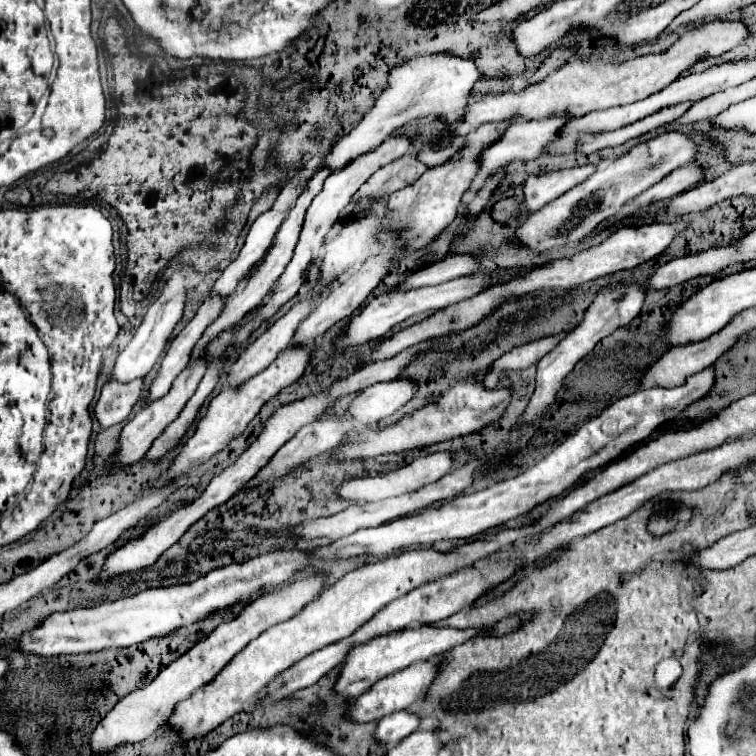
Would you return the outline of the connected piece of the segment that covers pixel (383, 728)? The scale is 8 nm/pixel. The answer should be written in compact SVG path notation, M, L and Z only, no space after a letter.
M396 711L386 715L376 727L376 739L380 743L396 743L414 733L420 727L418 715L410 711Z

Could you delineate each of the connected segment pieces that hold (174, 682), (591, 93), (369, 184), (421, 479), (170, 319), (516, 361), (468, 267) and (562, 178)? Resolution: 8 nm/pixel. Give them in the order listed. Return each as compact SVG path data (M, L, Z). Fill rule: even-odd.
M306 577L306 579L296 579L294 583L284 585L280 589L274 589L272 593L260 595L256 601L248 603L234 621L220 625L208 637L200 639L188 653L184 653L174 663L170 663L150 685L146 685L138 691L132 691L130 695L120 699L116 703L116 707L92 731L92 735L90 735L92 751L108 753L120 745L138 743L138 741L144 741L146 737L150 737L154 733L154 729L172 715L176 703L192 697L194 691L212 683L214 677L224 669L224 665L228 665L232 661L232 657L236 653L240 653L254 637L260 637L266 629L294 617L304 605L308 605L318 595L320 589L322 589L320 577Z
M714 21L706 23L696 31L686 31L666 53L660 55L644 55L624 63L610 63L602 59L590 57L572 57L564 67L550 73L546 79L532 83L518 91L501 93L486 93L479 101L468 103L462 121L472 127L480 127L484 123L510 123L510 121L532 121L532 119L548 119L554 115L568 115L568 117L582 117L596 109L608 109L616 105L628 105L656 93L676 81L678 75L688 69L694 61L706 57L718 57L736 45L740 45L750 31L742 21Z
M408 153L398 161L392 161L390 165L378 169L378 173L374 173L370 181L366 181L358 189L358 193L354 195L354 203L360 203L364 197L368 199L388 197L394 191L412 185L424 171L426 171L426 165L418 163L414 153Z
M438 451L438 453L432 453L432 455L424 455L424 457L418 457L414 459L412 463L396 469L396 471L390 471L386 475L376 475L376 477L370 477L370 475L362 475L362 477L354 477L354 479L348 479L348 481L342 481L334 493L340 497L340 499L346 499L346 501L380 501L380 499L388 499L388 497L398 497L402 493L410 493L410 491L416 491L428 483L434 483L438 481L440 477L444 477L448 471L452 469L452 455L448 451Z
M174 271L170 275L170 279L166 281L160 297L152 303L152 307L144 315L144 321L138 327L136 335L132 337L132 341L128 343L128 347L116 359L116 367L114 367L114 375L112 375L116 381L126 383L126 381L132 381L132 379L138 379L138 377L146 377L150 373L150 369L158 363L158 359L162 357L164 349L168 347L176 323L184 315L186 299L188 299L186 297L186 273L184 271Z
M560 333L560 335L554 335L554 337L544 337L544 339L536 339L536 341L530 341L526 345L514 347L512 351L508 351L506 355L502 355L500 359L496 359L492 363L490 373L484 377L484 387L496 389L498 381L500 381L500 373L522 371L522 369L528 369L532 365L538 365L540 359L544 355L548 355L566 335L568 333Z
M450 255L416 269L410 277L398 283L398 289L418 289L418 287L440 285L444 281L458 279L472 273L474 269L478 269L478 265L480 261L474 255Z
M584 165L584 167L574 167L574 169L564 169L564 171L552 171L544 175L532 175L524 183L524 207L528 213L534 213L542 209L546 203L554 201L568 189L576 187L584 179L588 179L596 171L596 165Z

